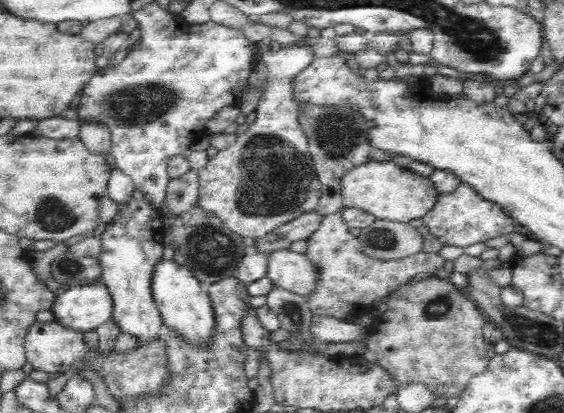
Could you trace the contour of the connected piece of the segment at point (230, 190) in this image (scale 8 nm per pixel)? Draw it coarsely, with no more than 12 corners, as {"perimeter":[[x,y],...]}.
{"perimeter":[[271,51],[257,118],[199,170],[197,202],[255,241],[322,194],[293,95]]}

